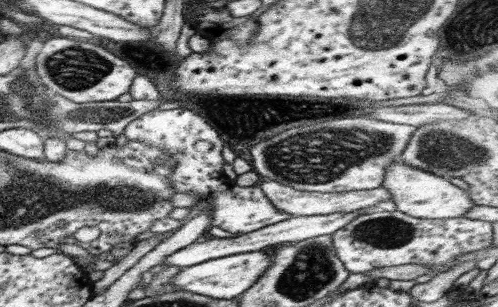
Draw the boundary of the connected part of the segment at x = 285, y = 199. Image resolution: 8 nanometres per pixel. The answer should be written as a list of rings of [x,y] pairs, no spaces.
[[[260,180],[258,187],[266,196],[269,203],[272,204],[278,211],[287,213],[294,217],[300,216],[317,216],[328,215],[331,213],[353,212],[360,208],[374,207],[378,201],[390,199],[390,194],[387,189],[381,185],[374,189],[349,191],[340,193],[320,193],[320,192],[305,192],[292,189],[290,186],[282,185],[277,181]]]

